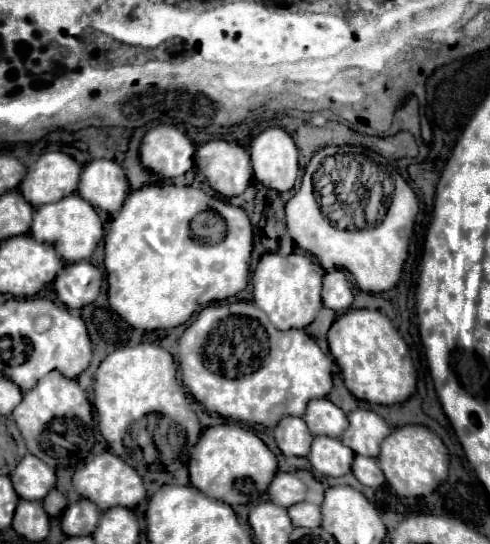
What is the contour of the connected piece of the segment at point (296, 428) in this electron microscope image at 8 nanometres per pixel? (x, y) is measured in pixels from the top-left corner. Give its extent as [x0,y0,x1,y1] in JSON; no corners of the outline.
[273,417,313,457]

